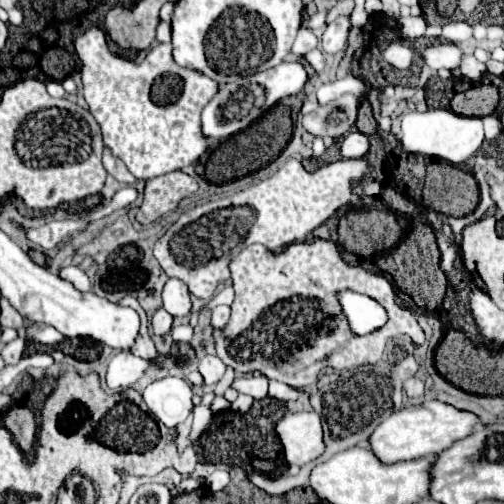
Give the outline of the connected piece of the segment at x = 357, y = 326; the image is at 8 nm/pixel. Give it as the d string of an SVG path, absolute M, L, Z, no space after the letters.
M345 289L337 293L337 301L353 335L369 335L389 319L385 307L369 295Z

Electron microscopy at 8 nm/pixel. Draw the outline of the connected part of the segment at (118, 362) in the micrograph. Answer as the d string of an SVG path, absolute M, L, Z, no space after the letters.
M121 351L117 353L109 367L107 367L107 387L111 391L119 391L119 389L127 389L131 387L135 381L141 379L141 375L149 369L149 361L133 355L131 351Z

